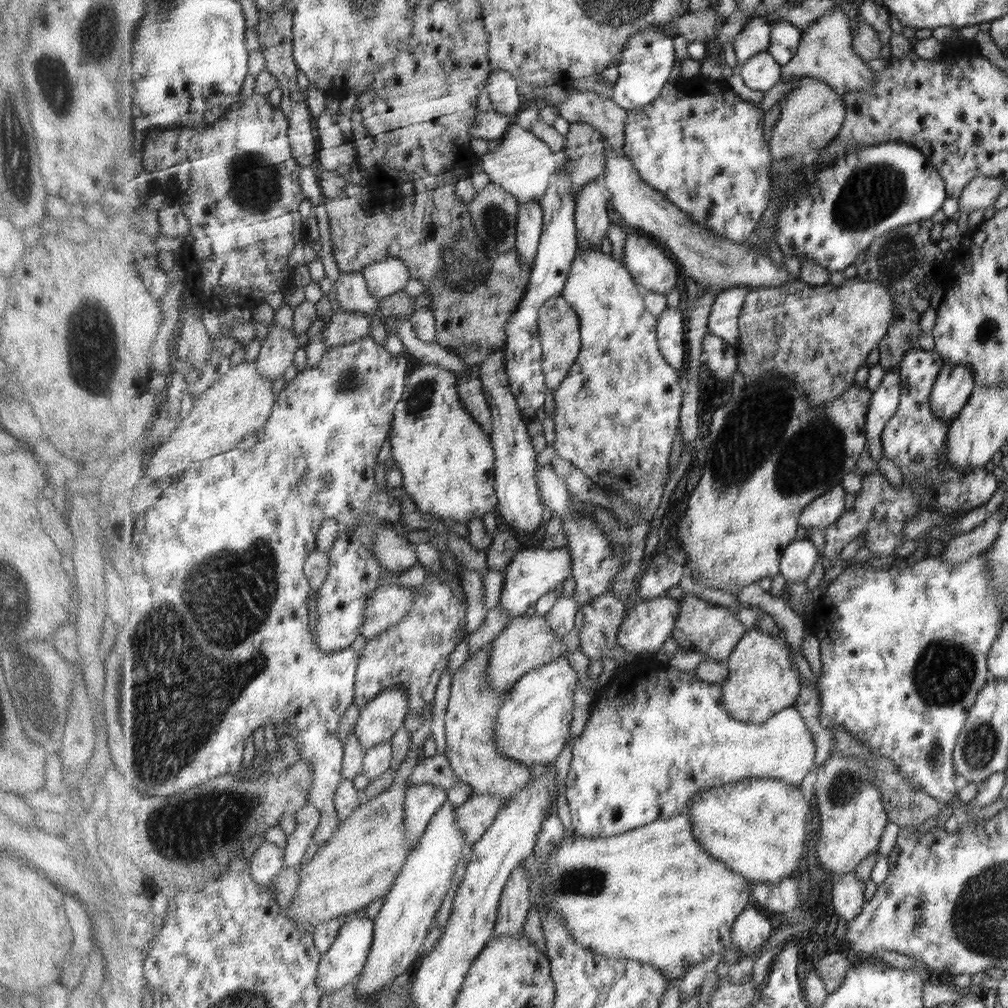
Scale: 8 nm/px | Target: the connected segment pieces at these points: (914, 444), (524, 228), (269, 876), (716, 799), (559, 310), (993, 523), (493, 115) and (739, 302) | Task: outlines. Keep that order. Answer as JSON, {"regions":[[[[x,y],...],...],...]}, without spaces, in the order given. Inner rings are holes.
{"regions":[[[[919,347],[913,348],[899,364],[901,372],[901,401],[894,418],[889,420],[883,430],[882,444],[884,456],[897,464],[901,473],[911,482],[923,482],[925,493],[921,506],[931,512],[939,512],[957,516],[963,512],[971,512],[978,506],[987,504],[1000,486],[997,478],[984,468],[975,468],[966,472],[946,462],[947,442],[950,440],[952,424],[934,414],[932,393],[935,382],[946,362],[935,350],[926,351]]],[[[531,201],[528,204],[520,204],[518,215],[518,236],[515,248],[523,261],[533,264],[539,250],[545,212],[540,202]]],[[[263,840],[256,848],[253,856],[253,879],[262,886],[274,883],[274,879],[282,872],[285,864],[286,847]]],[[[749,778],[707,790],[691,802],[687,813],[691,813],[693,835],[713,857],[751,882],[779,885],[799,870],[799,862],[803,860],[809,842],[809,818],[813,806],[799,786],[775,778]]],[[[562,296],[553,297],[543,305],[539,311],[539,322],[539,334],[544,350],[542,368],[547,386],[551,392],[555,392],[569,376],[582,351],[582,324],[574,307]]],[[[1003,510],[989,515],[987,521],[976,530],[961,534],[945,544],[943,557],[949,563],[961,563],[975,555],[987,551],[1000,538],[1003,520],[1006,513]]],[[[489,107],[489,110],[478,111],[475,115],[471,134],[474,138],[484,138],[486,141],[503,139],[515,122],[515,116],[500,113]]],[[[735,286],[735,288],[719,293],[713,303],[709,317],[710,332],[723,338],[731,347],[738,348],[739,346],[739,315],[751,290],[747,286]]]]}

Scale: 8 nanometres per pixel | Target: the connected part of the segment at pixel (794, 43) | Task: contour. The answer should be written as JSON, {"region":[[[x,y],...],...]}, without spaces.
{"region":[[[777,22],[772,23],[771,32],[771,44],[767,52],[773,54],[781,65],[790,64],[798,52],[803,30],[791,22]]]}

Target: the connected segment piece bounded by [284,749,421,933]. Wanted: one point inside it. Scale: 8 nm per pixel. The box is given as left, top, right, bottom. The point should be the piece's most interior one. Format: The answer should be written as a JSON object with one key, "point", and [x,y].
{"point":[360,864]}

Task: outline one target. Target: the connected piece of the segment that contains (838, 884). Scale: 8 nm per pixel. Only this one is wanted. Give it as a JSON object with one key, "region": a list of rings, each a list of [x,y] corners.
{"region":[[[855,873],[834,879],[831,901],[838,916],[847,924],[854,922],[862,913],[866,900],[866,884]]]}

